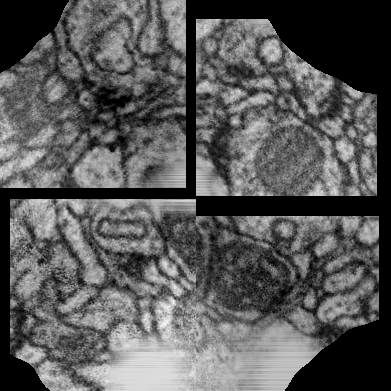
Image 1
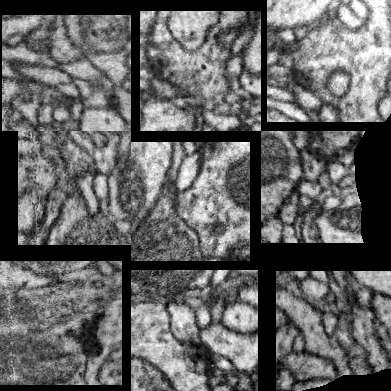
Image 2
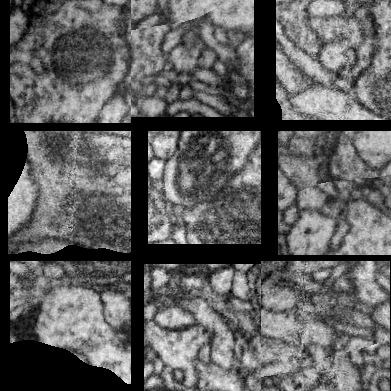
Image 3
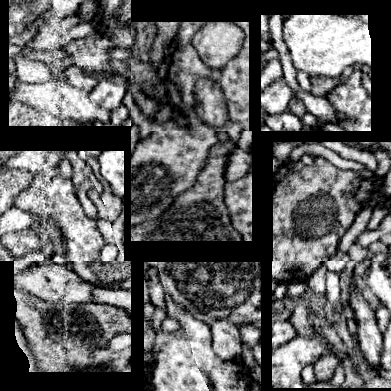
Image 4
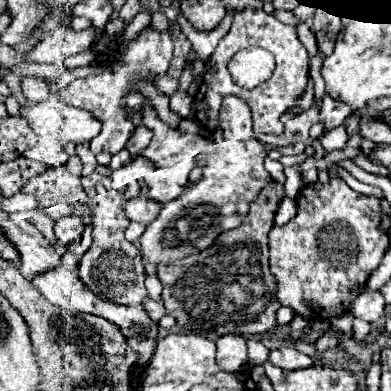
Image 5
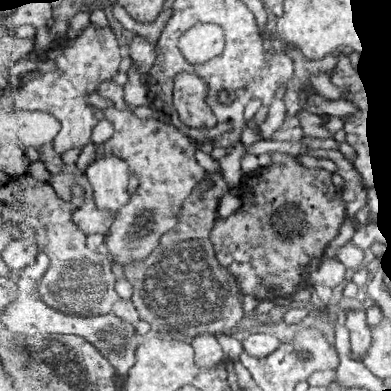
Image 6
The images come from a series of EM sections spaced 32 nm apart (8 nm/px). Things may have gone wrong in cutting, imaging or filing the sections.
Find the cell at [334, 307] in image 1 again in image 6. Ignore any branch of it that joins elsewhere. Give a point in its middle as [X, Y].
[276, 375]

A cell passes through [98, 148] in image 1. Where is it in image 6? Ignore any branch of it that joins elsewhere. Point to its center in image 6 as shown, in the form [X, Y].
[108, 175]

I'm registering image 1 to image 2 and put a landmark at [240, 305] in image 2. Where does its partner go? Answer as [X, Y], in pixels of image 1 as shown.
[332, 274]

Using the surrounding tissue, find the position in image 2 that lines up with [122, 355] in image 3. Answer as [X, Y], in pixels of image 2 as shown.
[194, 371]

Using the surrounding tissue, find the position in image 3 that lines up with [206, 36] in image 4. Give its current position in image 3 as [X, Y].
[368, 135]

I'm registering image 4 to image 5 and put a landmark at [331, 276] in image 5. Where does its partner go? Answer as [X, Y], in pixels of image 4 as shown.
[307, 246]

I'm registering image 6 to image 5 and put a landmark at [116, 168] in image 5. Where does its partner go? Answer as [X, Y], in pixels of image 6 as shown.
[88, 161]

